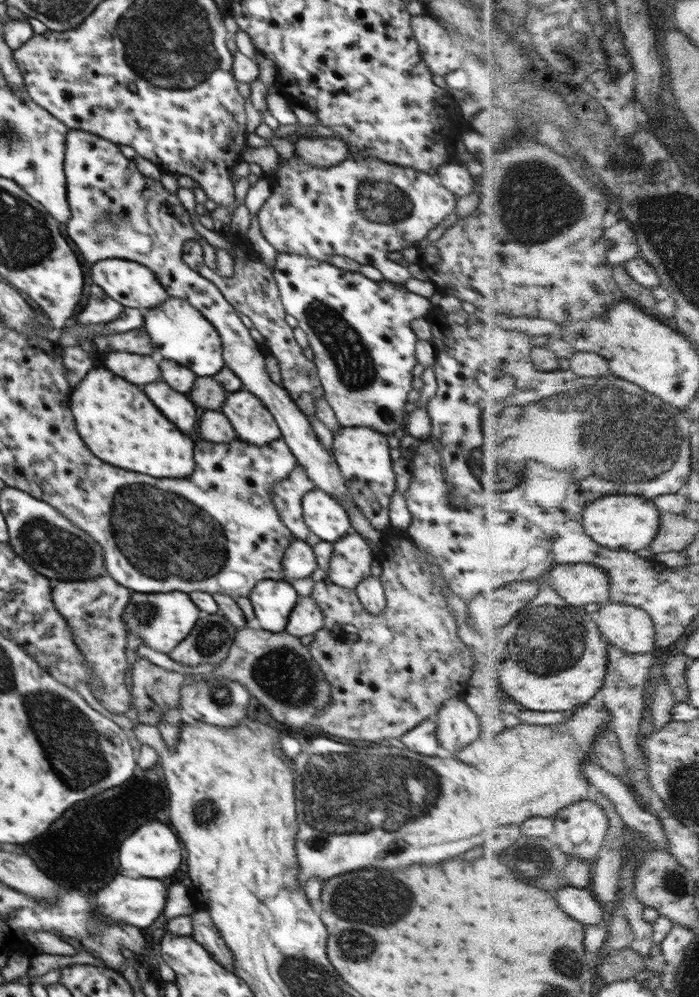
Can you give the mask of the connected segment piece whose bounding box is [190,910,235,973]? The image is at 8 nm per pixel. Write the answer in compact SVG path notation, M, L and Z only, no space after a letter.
M196 910L190 917L193 921L193 931L190 935L212 955L212 959L216 960L226 970L234 973L232 951L221 937L210 913Z

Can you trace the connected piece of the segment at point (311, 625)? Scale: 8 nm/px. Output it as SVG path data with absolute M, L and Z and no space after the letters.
M310 595L298 599L292 609L284 631L294 636L308 636L324 626L324 615L317 602Z

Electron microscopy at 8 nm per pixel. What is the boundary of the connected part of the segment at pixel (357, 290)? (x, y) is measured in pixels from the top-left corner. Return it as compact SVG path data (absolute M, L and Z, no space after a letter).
M277 253L276 266L274 266L274 279L279 288L279 295L284 310L298 320L298 326L304 330L308 336L308 343L314 353L314 364L316 365L317 375L320 379L323 396L328 404L333 408L335 417L342 427L364 426L375 430L376 432L391 434L393 430L400 428L406 421L406 412L404 406L408 402L408 392L412 390L412 368L416 366L416 342L417 337L414 334L411 322L417 318L425 317L432 305L429 299L424 296L412 293L403 286L393 286L392 282L386 280L372 281L366 278L360 272L341 270L328 262L320 262L310 257L300 256L299 254Z

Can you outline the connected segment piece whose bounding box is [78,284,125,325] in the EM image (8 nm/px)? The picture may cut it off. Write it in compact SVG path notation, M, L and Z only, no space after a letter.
M96 284L90 286L90 296L83 310L78 314L78 322L82 324L100 324L100 322L112 322L116 320L125 306L114 302Z

